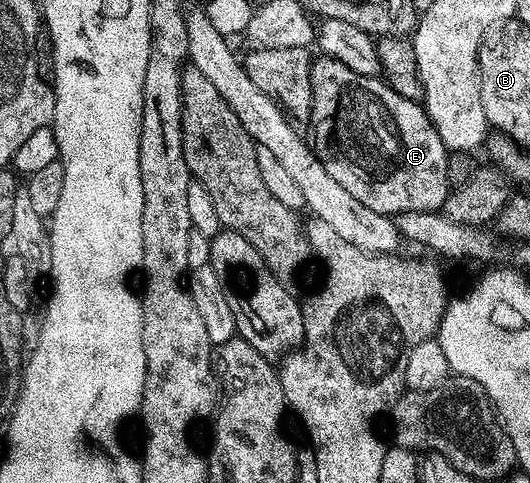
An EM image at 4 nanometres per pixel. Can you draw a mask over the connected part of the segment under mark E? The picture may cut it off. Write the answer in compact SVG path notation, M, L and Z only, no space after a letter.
M324 56L313 58L311 88L313 89L313 103L309 109L307 122L308 125L313 125L313 138L311 137L313 153L325 165L327 172L331 172L331 177L342 188L347 188L347 192L351 192L351 196L355 196L355 200L359 200L359 204L367 204L367 208L371 208L371 212L379 212L390 216L406 214L407 212L437 212L444 207L451 189L447 180L447 160L449 159L450 151L445 149L443 140L435 132L433 122L427 116L424 105L420 101L399 96L380 77L368 78L367 76L359 76L359 72L351 72L351 68L347 68L347 64L339 64L339 60Z

